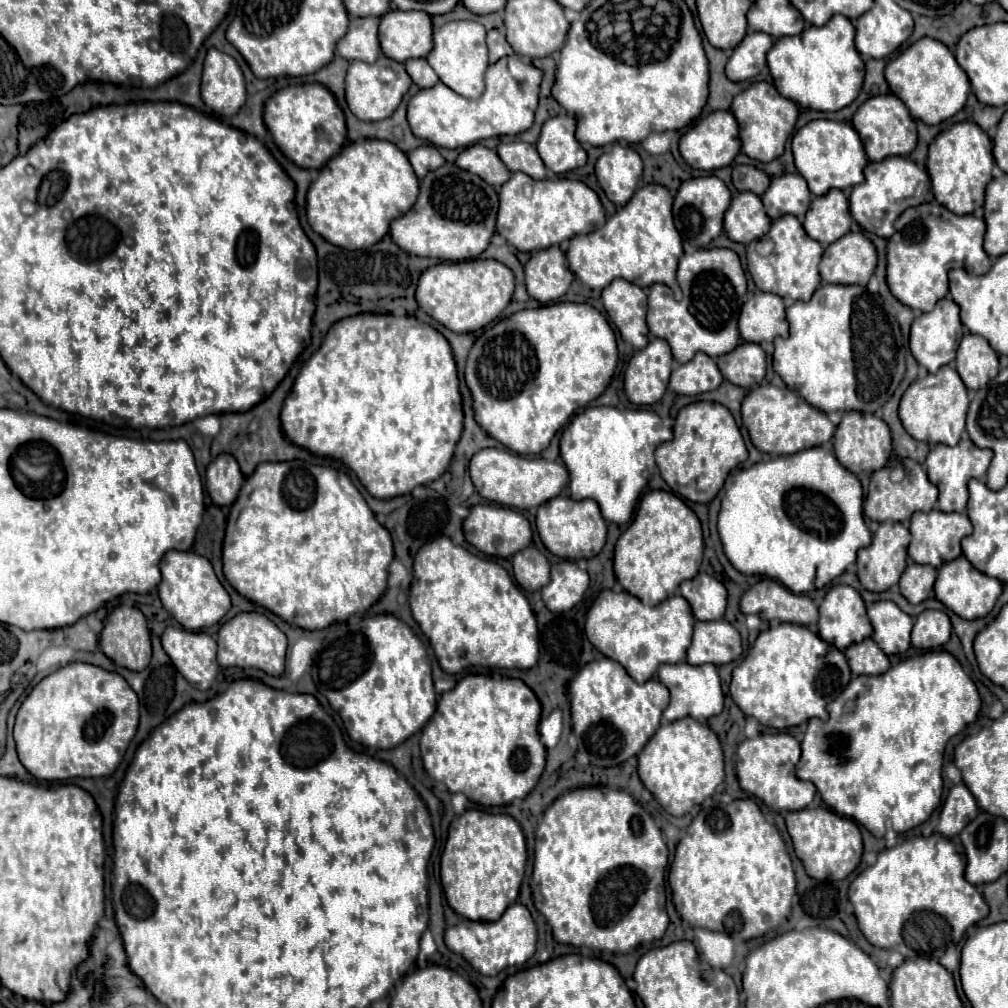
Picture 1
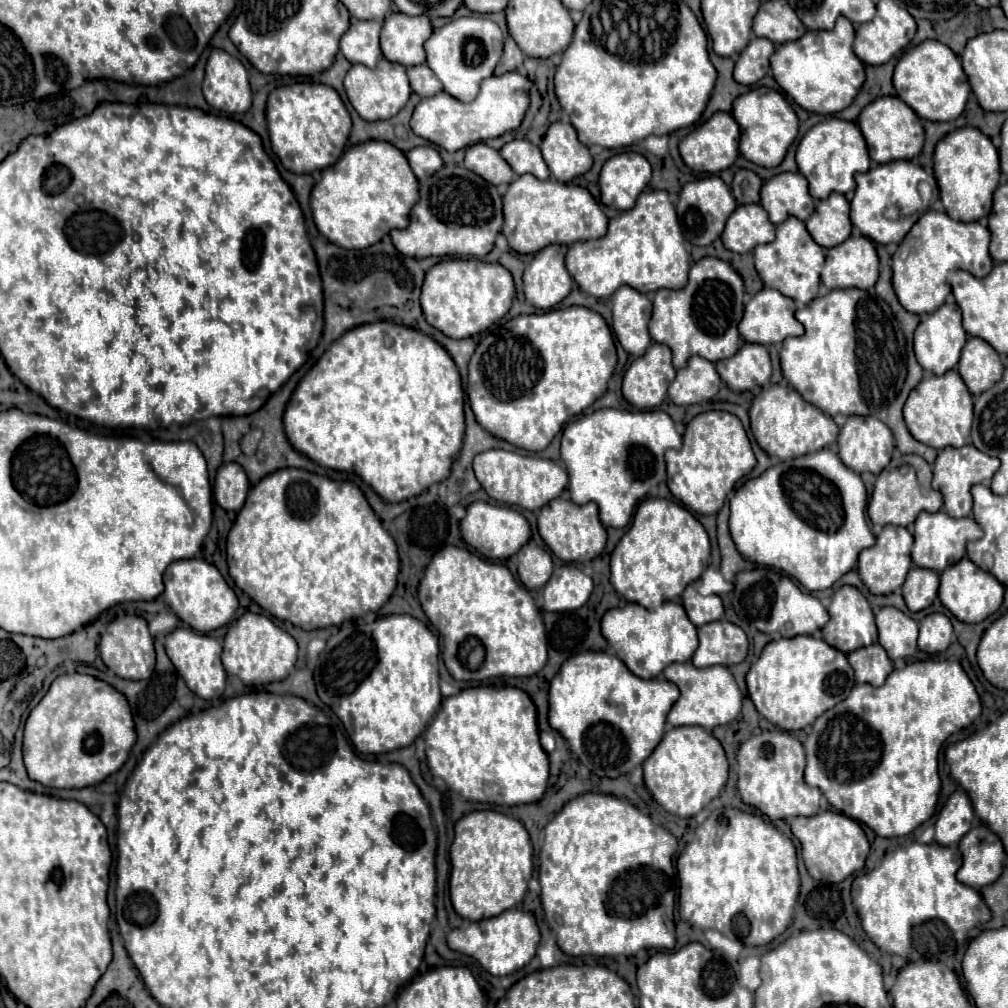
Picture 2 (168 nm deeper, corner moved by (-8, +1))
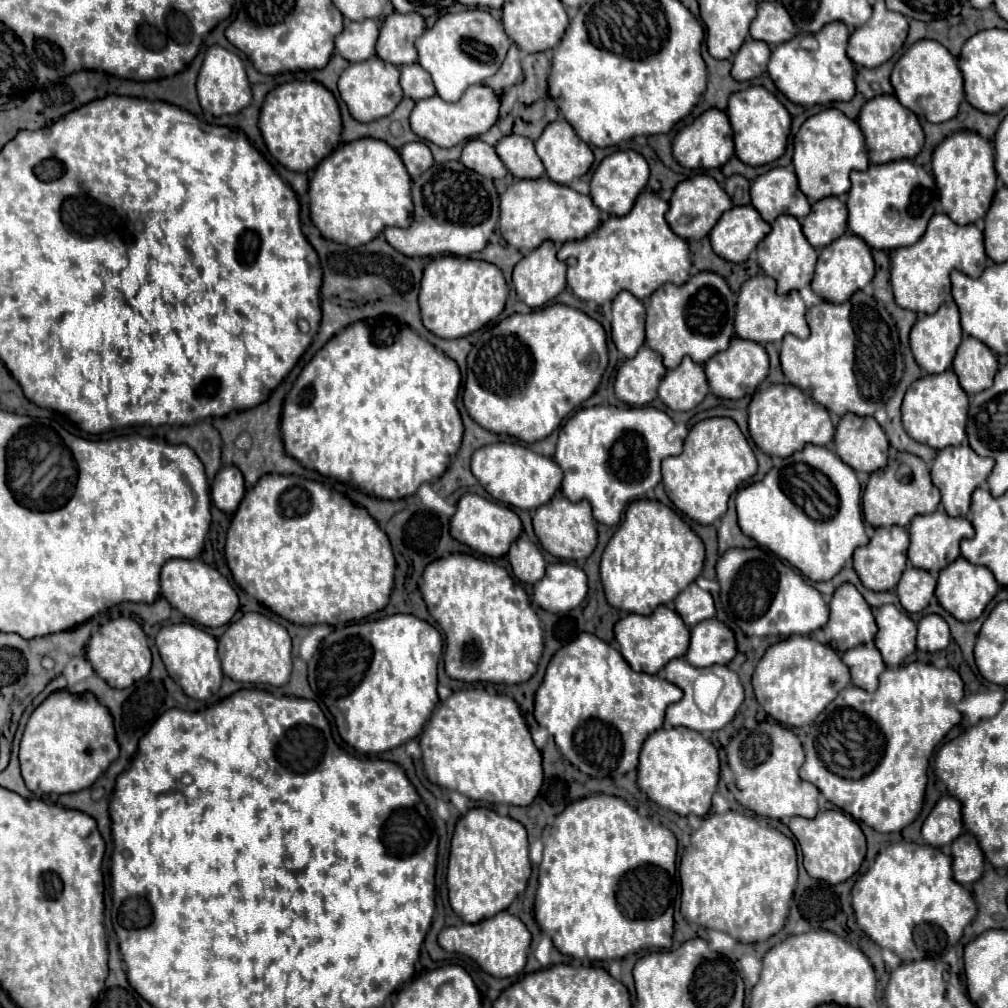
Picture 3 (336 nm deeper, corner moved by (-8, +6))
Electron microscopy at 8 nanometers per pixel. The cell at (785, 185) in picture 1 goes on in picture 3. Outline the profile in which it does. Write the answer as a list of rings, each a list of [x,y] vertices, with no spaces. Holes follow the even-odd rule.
[[[776,167],[752,181],[752,205],[766,223],[778,215],[804,219],[810,213],[810,201],[798,187],[798,177],[792,167]]]

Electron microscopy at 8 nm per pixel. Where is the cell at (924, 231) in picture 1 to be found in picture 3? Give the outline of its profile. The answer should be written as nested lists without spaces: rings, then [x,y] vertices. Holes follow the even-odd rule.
[[[936,213],[924,237],[916,245],[900,247],[890,253],[890,283],[894,289],[894,299],[900,307],[914,313],[934,313],[944,297],[948,287],[948,273],[960,269],[968,277],[980,277],[986,267],[984,235],[976,225],[958,225],[946,213]]]

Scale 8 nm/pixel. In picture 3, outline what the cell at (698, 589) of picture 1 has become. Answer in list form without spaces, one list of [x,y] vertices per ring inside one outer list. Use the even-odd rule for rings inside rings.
[[[696,583],[688,585],[674,601],[674,609],[684,619],[688,627],[698,625],[700,621],[712,619],[716,615],[714,599],[708,591],[702,591]]]

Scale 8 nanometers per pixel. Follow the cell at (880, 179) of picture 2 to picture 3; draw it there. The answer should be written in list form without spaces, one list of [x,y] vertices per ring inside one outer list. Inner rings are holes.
[[[910,159],[902,161],[890,161],[882,165],[870,165],[868,171],[852,171],[850,173],[852,187],[848,191],[848,227],[854,235],[862,237],[870,247],[874,249],[898,249],[900,245],[914,245],[916,241],[922,239],[926,233],[926,225],[934,213],[940,211],[938,205],[938,193],[936,193],[936,183],[932,175],[928,175],[920,165],[916,165]]]

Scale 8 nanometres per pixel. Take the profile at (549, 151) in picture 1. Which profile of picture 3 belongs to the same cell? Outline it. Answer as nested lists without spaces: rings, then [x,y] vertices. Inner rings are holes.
[[[566,119],[552,121],[544,129],[536,141],[536,153],[546,167],[546,175],[560,185],[582,177],[594,161],[590,147],[576,135]]]

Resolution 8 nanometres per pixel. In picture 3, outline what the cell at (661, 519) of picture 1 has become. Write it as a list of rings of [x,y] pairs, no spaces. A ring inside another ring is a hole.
[[[638,499],[628,505],[620,529],[612,535],[610,543],[604,549],[600,563],[600,577],[610,605],[614,605],[616,609],[624,609],[628,613],[650,615],[658,605],[670,603],[680,589],[688,587],[700,575],[702,567],[704,567],[704,543],[690,529],[690,525],[664,503],[652,499]]]

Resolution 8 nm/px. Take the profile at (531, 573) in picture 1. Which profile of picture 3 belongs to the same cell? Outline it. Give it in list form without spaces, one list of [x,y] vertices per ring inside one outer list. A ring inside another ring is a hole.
[[[518,537],[512,543],[512,549],[508,551],[508,559],[510,559],[514,575],[520,581],[536,583],[536,581],[540,581],[540,577],[544,577],[546,561],[536,543]]]

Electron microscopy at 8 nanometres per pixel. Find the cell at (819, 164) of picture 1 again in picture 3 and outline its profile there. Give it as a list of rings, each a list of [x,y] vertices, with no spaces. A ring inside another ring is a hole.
[[[824,109],[810,117],[794,137],[794,171],[798,175],[800,191],[814,203],[830,195],[844,195],[850,189],[850,171],[864,171],[870,167],[864,135],[856,121],[848,119],[838,109]]]

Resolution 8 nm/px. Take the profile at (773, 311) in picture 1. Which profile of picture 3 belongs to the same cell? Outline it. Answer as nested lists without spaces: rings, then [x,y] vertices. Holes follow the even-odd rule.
[[[758,273],[756,277],[750,277],[740,289],[734,329],[736,329],[738,337],[748,339],[748,341],[756,341],[756,343],[780,343],[786,333],[792,333],[792,335],[804,339],[810,333],[810,327],[804,319],[804,313],[806,313],[806,307],[800,299],[798,291],[778,295],[776,281],[772,281],[772,277],[768,277],[764,273]]]

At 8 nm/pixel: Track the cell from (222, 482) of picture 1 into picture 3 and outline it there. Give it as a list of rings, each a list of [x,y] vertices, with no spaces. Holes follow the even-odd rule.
[[[236,465],[222,467],[212,483],[212,501],[224,513],[234,513],[244,497],[244,475]]]

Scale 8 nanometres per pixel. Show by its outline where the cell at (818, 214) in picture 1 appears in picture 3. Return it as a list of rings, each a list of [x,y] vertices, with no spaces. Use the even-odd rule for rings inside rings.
[[[824,197],[814,203],[802,229],[812,247],[822,249],[844,235],[848,227],[848,209],[838,197]]]

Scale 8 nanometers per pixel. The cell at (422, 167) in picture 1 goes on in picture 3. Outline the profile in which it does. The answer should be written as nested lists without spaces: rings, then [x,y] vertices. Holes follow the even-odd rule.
[[[406,143],[400,149],[400,157],[402,157],[408,173],[412,175],[412,179],[420,177],[426,169],[430,169],[434,165],[432,151],[426,143]]]

